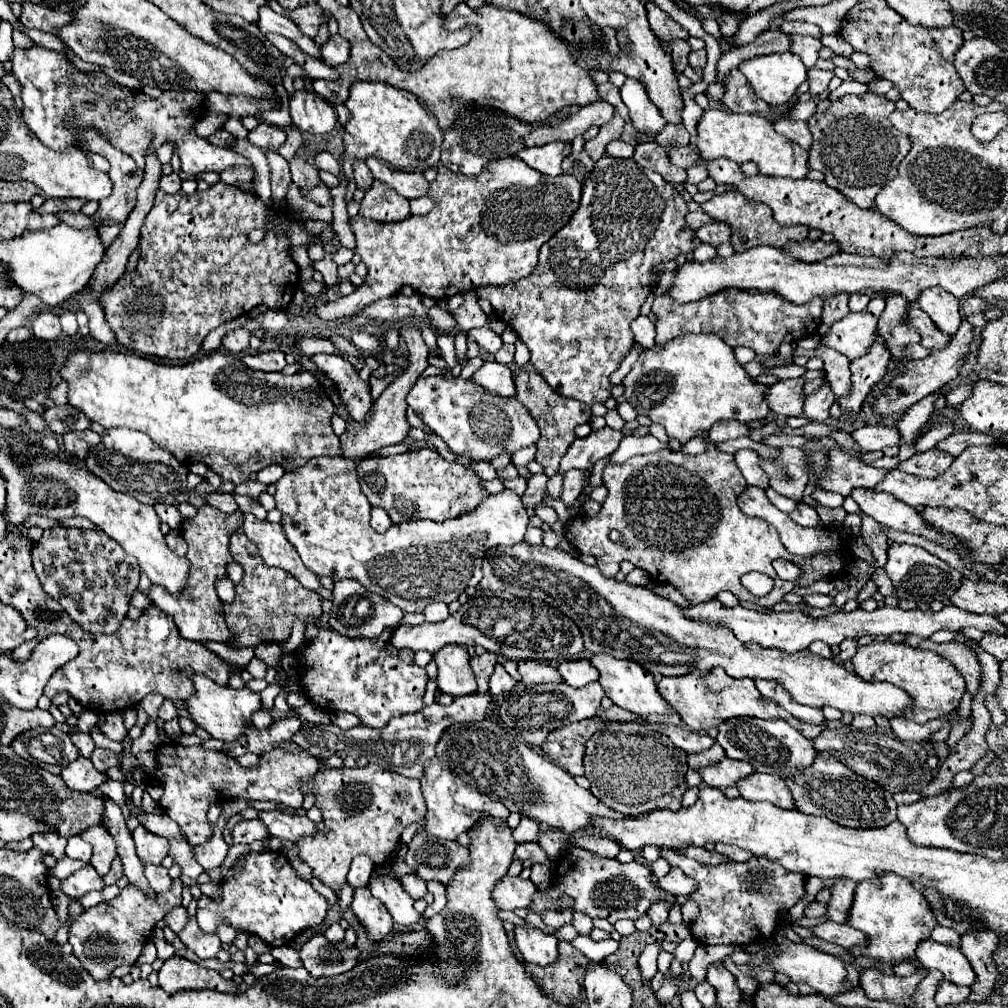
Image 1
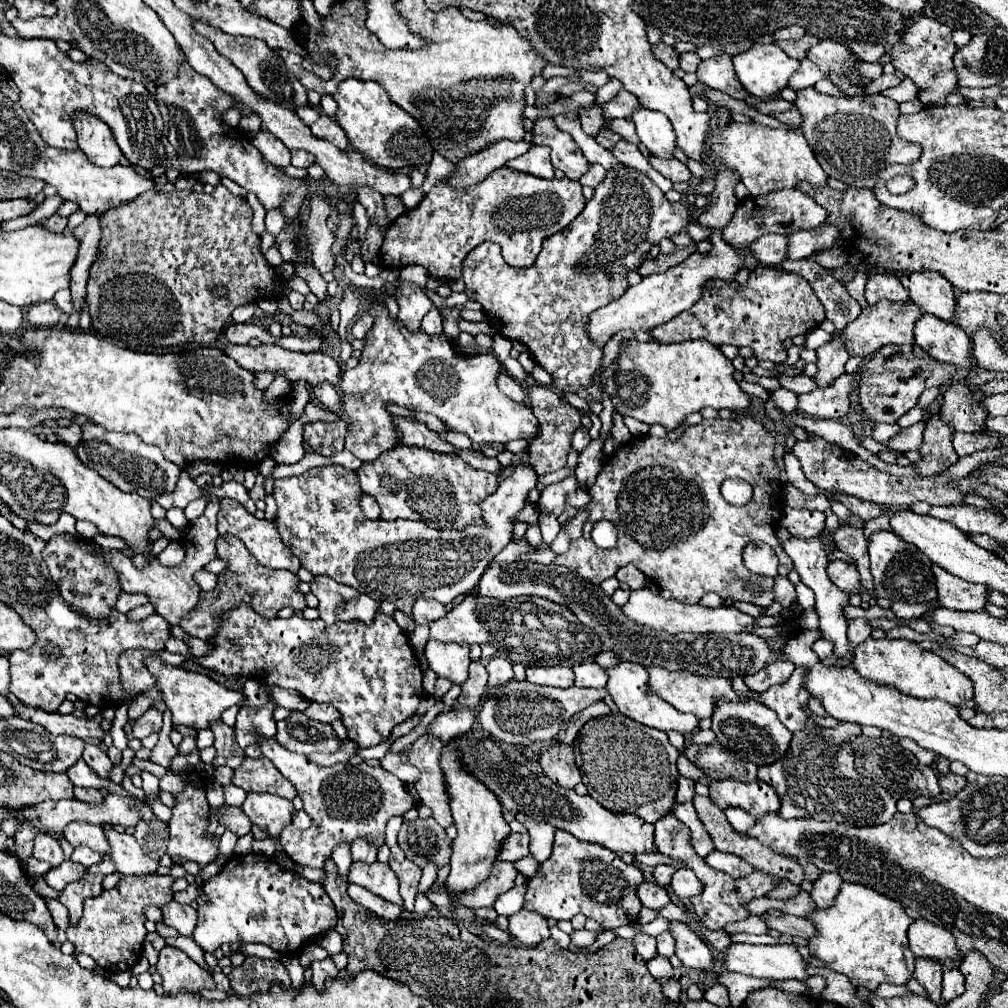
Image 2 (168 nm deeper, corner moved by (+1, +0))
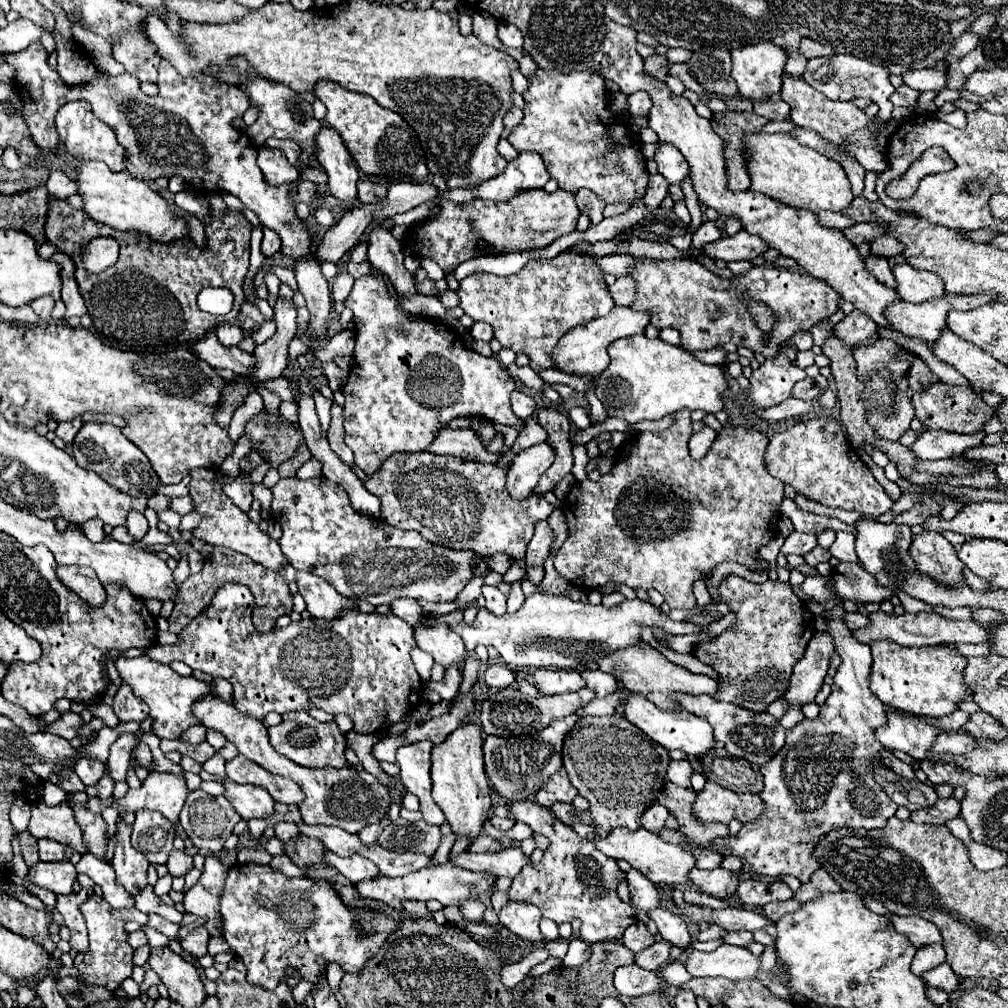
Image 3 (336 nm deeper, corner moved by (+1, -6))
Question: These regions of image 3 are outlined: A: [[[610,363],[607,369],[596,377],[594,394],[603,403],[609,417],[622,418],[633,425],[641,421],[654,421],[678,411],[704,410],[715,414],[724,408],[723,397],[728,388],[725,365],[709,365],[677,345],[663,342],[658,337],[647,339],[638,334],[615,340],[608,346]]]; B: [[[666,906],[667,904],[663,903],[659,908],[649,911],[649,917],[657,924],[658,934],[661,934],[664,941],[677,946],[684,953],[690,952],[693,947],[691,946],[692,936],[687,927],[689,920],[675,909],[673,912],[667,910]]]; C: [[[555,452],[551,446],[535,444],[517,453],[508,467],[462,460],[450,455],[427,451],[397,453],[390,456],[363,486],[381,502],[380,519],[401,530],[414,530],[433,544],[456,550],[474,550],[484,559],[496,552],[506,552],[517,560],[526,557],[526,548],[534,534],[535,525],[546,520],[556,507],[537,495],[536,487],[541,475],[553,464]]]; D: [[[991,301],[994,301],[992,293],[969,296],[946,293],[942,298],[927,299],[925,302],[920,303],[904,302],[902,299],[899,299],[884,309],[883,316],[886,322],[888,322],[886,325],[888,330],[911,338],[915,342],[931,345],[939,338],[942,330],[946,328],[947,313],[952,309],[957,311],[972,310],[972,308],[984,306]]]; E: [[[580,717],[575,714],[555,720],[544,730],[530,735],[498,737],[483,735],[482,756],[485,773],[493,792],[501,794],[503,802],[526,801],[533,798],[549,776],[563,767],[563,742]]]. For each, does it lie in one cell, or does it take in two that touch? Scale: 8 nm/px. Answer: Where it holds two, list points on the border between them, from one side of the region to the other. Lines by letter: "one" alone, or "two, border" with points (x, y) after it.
A: one
B: one
C: two, border (508, 467), (505, 476), (505, 488), (507, 494), (512, 499), (526, 499), (535, 493)
D: one
E: one

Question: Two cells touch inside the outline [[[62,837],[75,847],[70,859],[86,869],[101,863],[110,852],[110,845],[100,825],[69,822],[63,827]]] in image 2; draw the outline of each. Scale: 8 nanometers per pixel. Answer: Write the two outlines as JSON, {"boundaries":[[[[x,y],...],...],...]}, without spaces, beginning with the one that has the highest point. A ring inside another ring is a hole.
{"boundaries":[[[[73,821],[63,827],[62,837],[73,847],[85,846],[103,857],[110,852],[110,845],[100,825]]],[[[79,846],[74,849],[70,859],[75,861],[75,863],[79,863],[86,869],[103,861],[103,855],[99,854],[99,852],[95,852],[95,850],[91,850],[91,848]]]]}

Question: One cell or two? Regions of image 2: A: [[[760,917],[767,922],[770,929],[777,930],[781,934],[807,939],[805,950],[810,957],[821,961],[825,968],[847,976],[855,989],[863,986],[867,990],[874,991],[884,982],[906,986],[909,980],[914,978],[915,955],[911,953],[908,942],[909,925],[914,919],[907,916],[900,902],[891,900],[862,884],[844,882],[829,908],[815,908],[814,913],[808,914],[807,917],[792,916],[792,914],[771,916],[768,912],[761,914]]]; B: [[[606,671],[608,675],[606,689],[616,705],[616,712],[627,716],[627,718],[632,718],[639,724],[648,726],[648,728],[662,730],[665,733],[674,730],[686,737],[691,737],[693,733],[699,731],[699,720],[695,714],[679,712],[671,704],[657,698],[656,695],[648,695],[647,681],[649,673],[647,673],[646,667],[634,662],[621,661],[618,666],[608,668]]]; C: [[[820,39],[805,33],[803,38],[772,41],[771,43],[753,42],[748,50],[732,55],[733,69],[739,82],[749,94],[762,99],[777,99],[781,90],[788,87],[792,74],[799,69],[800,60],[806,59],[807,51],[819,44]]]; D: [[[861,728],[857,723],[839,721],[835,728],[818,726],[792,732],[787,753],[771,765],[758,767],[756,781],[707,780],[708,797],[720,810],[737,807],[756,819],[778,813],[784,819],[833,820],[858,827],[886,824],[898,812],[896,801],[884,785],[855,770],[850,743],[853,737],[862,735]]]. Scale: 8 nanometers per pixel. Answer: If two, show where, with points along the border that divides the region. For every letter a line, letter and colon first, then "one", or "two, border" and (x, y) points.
A: two, border (806, 919), (810, 921), (815, 930), (807, 939)
B: one
C: two, border (776, 41), (788, 55), (799, 60)
D: two, border (758, 779), (760, 778), (768, 783), (779, 798), (780, 806), (778, 812)

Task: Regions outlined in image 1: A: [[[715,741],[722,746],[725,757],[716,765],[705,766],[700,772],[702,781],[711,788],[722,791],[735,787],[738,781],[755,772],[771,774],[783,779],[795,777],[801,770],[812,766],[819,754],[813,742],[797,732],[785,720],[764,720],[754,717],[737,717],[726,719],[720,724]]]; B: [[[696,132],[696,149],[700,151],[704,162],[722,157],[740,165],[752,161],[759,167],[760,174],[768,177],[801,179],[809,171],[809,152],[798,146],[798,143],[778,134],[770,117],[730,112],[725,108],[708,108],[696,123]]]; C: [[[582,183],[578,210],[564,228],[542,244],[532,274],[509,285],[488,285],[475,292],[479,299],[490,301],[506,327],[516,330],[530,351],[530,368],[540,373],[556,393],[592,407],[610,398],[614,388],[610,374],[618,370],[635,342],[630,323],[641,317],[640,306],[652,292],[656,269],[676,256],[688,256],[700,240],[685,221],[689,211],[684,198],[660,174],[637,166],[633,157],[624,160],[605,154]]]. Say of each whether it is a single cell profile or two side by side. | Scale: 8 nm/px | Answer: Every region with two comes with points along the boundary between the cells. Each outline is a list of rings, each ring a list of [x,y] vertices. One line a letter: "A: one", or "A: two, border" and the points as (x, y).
A: two, border (725, 757), (747, 761), (755, 771)
B: one
C: one

